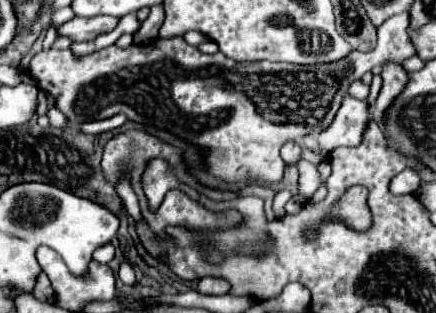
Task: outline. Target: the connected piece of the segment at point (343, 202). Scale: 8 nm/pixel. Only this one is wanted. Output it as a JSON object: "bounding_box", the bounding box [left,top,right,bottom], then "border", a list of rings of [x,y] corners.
{"bounding_box":[329,185,371,233],"border":[[[353,185],[349,187],[335,207],[331,209],[329,217],[335,217],[335,221],[343,221],[349,229],[355,229],[359,233],[367,231],[371,227],[371,211],[367,205],[367,189],[363,185]]]}

